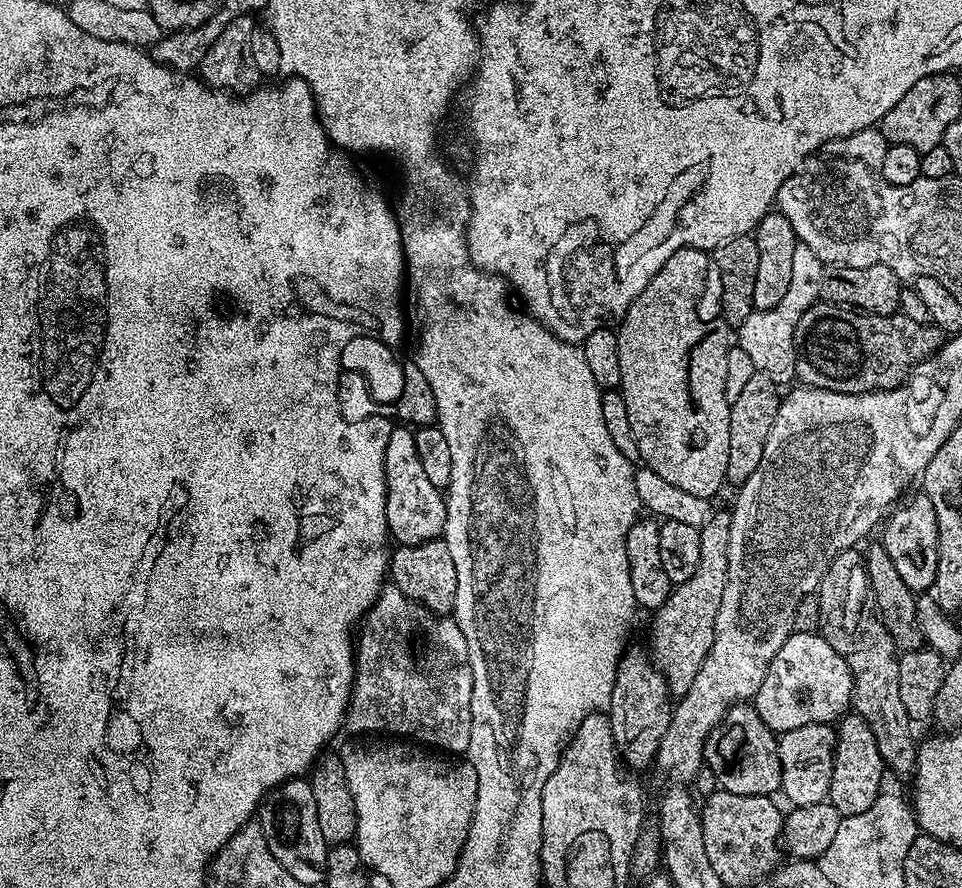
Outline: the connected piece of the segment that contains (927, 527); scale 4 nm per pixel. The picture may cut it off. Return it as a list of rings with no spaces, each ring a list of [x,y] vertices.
[[[923,494],[912,496],[892,517],[884,528],[882,543],[890,554],[905,589],[912,594],[924,594],[929,591],[938,574],[938,518],[934,514],[934,502]]]

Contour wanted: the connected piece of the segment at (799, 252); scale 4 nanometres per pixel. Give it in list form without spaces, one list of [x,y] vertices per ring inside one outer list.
[[[797,242],[794,246],[794,262],[786,298],[782,298],[782,302],[778,302],[774,310],[748,316],[738,326],[738,347],[750,354],[757,372],[769,376],[777,386],[788,383],[791,385],[797,379],[796,327],[802,314],[806,314],[806,310],[810,310],[821,299],[825,275],[824,261],[818,258],[818,254],[814,254],[814,250],[810,250],[810,246]]]

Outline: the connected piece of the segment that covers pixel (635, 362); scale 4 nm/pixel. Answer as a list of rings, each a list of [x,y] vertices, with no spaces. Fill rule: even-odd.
[[[702,248],[678,250],[650,278],[646,290],[634,298],[618,325],[618,366],[622,366],[619,391],[626,398],[630,414],[630,430],[638,442],[640,460],[658,478],[666,478],[670,486],[698,494],[698,498],[715,497],[715,492],[726,484],[726,462],[730,462],[730,409],[724,412],[726,396],[720,396],[720,384],[712,388],[712,408],[688,408],[688,384],[684,384],[684,356],[694,356],[696,336],[700,336],[702,312],[696,307],[704,292],[704,283],[710,276],[710,256]]]

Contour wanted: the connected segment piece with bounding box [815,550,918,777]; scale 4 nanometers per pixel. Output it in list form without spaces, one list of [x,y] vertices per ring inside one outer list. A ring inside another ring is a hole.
[[[856,550],[838,553],[824,572],[815,598],[820,603],[819,635],[842,654],[846,666],[852,671],[855,715],[862,717],[874,734],[878,754],[882,754],[887,771],[911,777],[916,770],[918,739],[912,733],[914,721],[906,714],[902,694],[898,691],[898,646],[880,621],[863,555]]]

